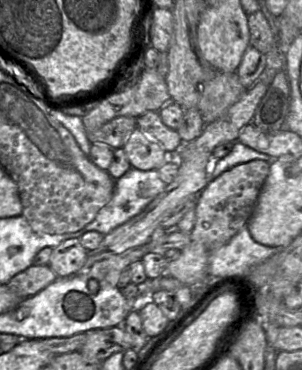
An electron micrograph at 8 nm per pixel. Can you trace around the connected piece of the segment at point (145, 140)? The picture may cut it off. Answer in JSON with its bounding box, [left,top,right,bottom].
[122,127,169,170]

